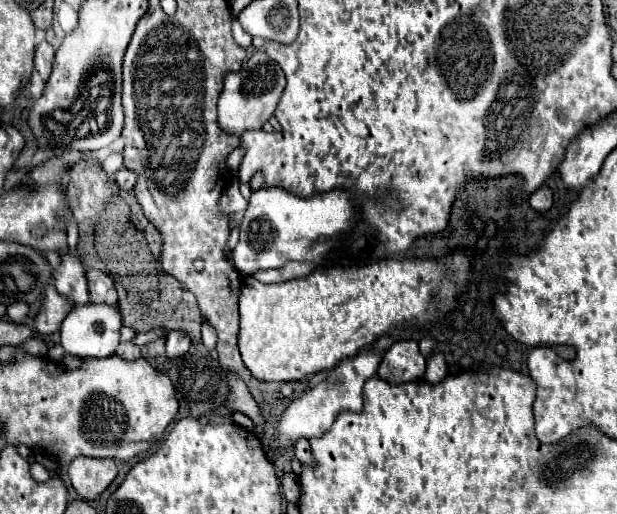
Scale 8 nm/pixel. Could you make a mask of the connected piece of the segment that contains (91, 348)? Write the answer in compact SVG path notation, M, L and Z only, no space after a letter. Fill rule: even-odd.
M85 304L79 308L73 308L65 322L61 324L61 346L67 354L79 356L79 358L105 358L113 356L115 348L119 344L119 328L121 328L121 314L119 308L107 306L107 304Z

